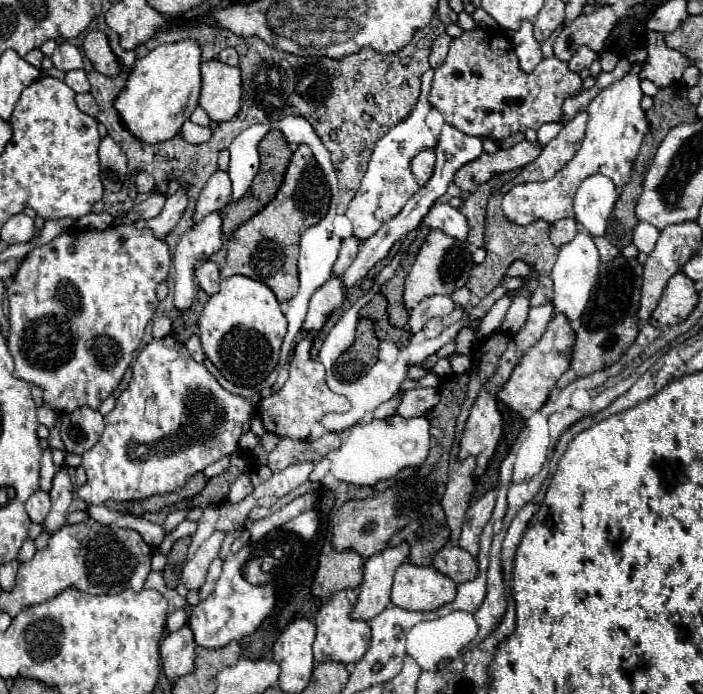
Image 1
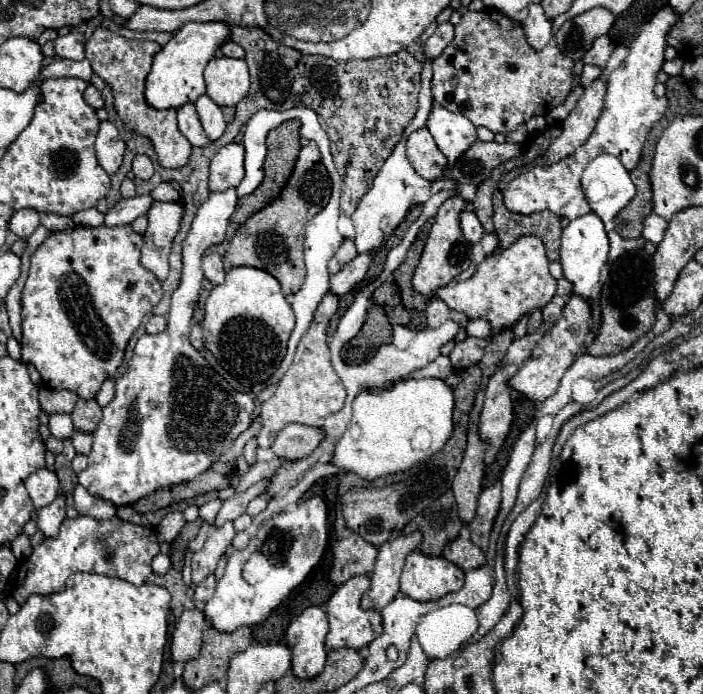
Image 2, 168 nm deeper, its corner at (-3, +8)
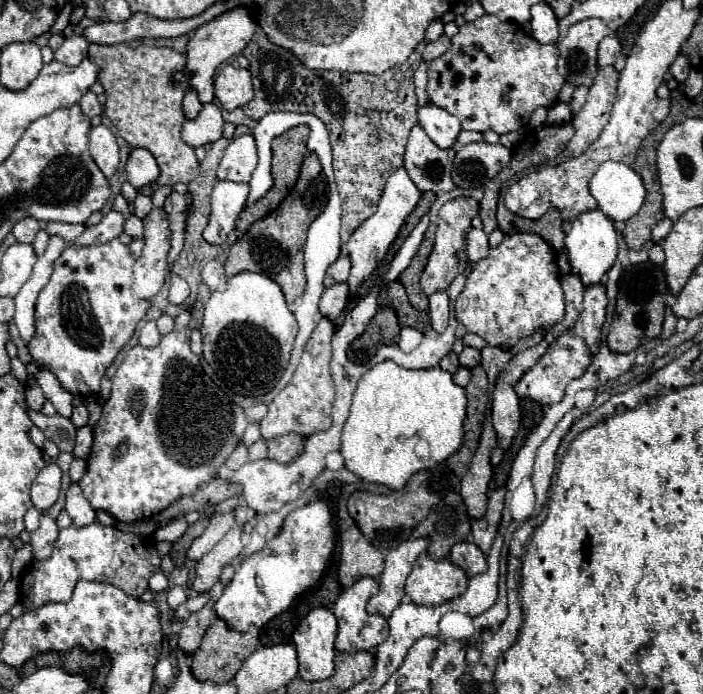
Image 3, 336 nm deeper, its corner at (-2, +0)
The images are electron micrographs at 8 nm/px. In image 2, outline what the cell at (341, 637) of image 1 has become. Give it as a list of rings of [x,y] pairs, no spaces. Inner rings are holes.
[[[353,576],[345,584],[341,584],[335,594],[327,602],[327,618],[329,618],[329,632],[325,636],[325,646],[329,650],[339,648],[353,648],[359,650],[373,642],[381,634],[381,616],[377,610],[361,610],[359,602],[361,596],[369,590],[369,576]]]

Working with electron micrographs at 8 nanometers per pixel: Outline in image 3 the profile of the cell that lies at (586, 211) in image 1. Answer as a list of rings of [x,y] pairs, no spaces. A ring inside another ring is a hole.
[[[604,162],[590,180],[590,194],[610,220],[632,218],[646,200],[642,178],[624,162]]]

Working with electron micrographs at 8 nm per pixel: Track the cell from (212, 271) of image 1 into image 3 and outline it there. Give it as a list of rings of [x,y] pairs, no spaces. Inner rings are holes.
[[[210,260],[202,270],[202,280],[210,290],[224,290],[226,288],[226,276],[224,266],[218,260]]]

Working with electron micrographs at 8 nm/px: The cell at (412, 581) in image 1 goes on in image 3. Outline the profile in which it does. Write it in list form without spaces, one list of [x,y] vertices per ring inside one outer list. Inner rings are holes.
[[[420,554],[406,580],[406,594],[416,604],[436,606],[464,594],[466,586],[468,576],[460,566],[448,558],[434,560],[428,554]]]

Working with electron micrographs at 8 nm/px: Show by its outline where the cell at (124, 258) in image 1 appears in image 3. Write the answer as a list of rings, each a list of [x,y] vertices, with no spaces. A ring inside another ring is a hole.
[[[114,238],[114,240],[106,242],[106,244],[100,244],[100,246],[86,246],[86,248],[66,246],[66,250],[62,252],[62,256],[60,256],[60,258],[56,260],[56,264],[54,264],[54,274],[52,274],[50,282],[42,288],[42,292],[40,292],[40,296],[38,296],[38,302],[36,302],[36,336],[34,336],[34,340],[28,344],[30,354],[32,354],[32,358],[34,358],[34,362],[36,362],[38,366],[44,366],[44,368],[52,370],[52,372],[58,376],[60,384],[62,384],[68,392],[72,392],[72,394],[78,394],[78,396],[98,394],[98,392],[100,392],[100,380],[102,380],[106,368],[108,368],[108,366],[112,364],[112,360],[116,358],[116,354],[121,352],[126,344],[132,344],[132,346],[134,346],[138,343],[139,333],[137,332],[140,332],[138,325],[141,322],[143,323],[143,321],[156,321],[162,314],[167,314],[175,318],[182,308],[181,306],[169,303],[167,297],[158,297],[158,295],[150,300],[136,300],[134,294],[132,294],[132,268],[135,262],[136,258],[133,254],[130,254],[128,246],[122,244],[118,238]]]

